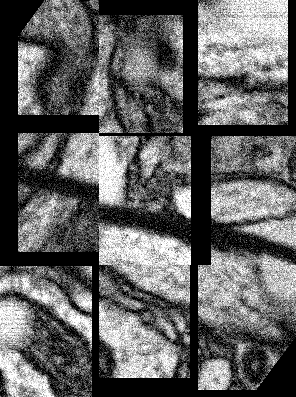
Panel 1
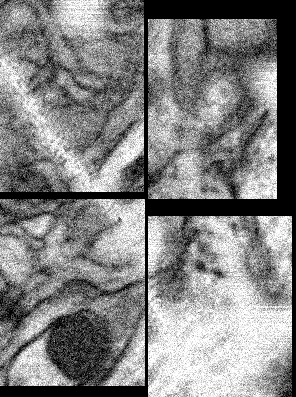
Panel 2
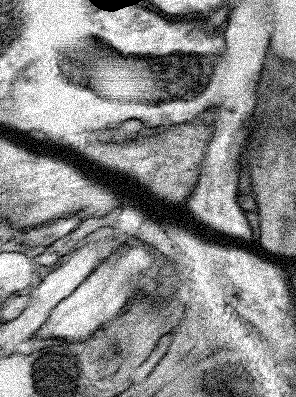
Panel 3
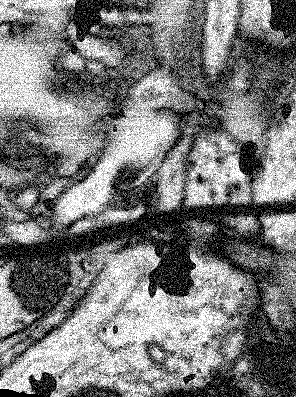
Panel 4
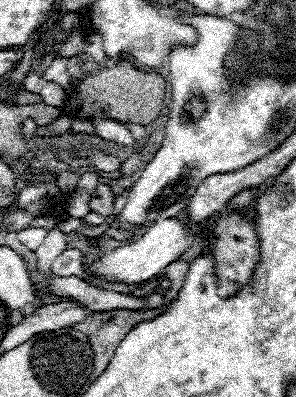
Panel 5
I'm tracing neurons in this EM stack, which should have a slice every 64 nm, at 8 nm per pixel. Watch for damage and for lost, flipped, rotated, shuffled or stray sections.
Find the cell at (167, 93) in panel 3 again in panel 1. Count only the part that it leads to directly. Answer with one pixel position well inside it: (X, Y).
(71, 375)

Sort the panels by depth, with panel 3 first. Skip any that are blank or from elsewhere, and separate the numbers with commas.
3, 1, 4, 2, 5

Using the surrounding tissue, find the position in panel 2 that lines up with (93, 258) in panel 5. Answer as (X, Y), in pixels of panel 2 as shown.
(102, 237)

